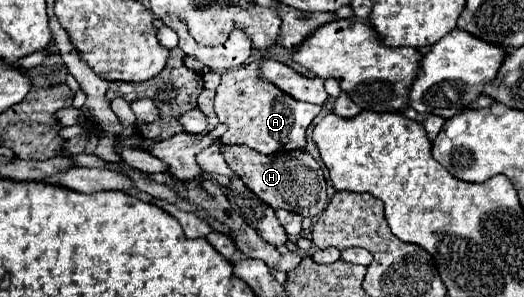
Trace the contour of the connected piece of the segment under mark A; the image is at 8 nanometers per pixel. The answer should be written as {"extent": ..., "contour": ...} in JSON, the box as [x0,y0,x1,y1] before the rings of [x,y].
{"extent":[215,59,321,155],"contour":[[[263,59],[225,71],[221,75],[221,83],[215,95],[215,113],[219,121],[229,127],[225,135],[221,137],[221,143],[223,145],[245,145],[263,155],[305,149],[307,127],[319,115],[321,107],[313,103],[295,101],[287,97],[287,93],[279,91],[275,85],[261,81],[257,77],[261,63]]]}

